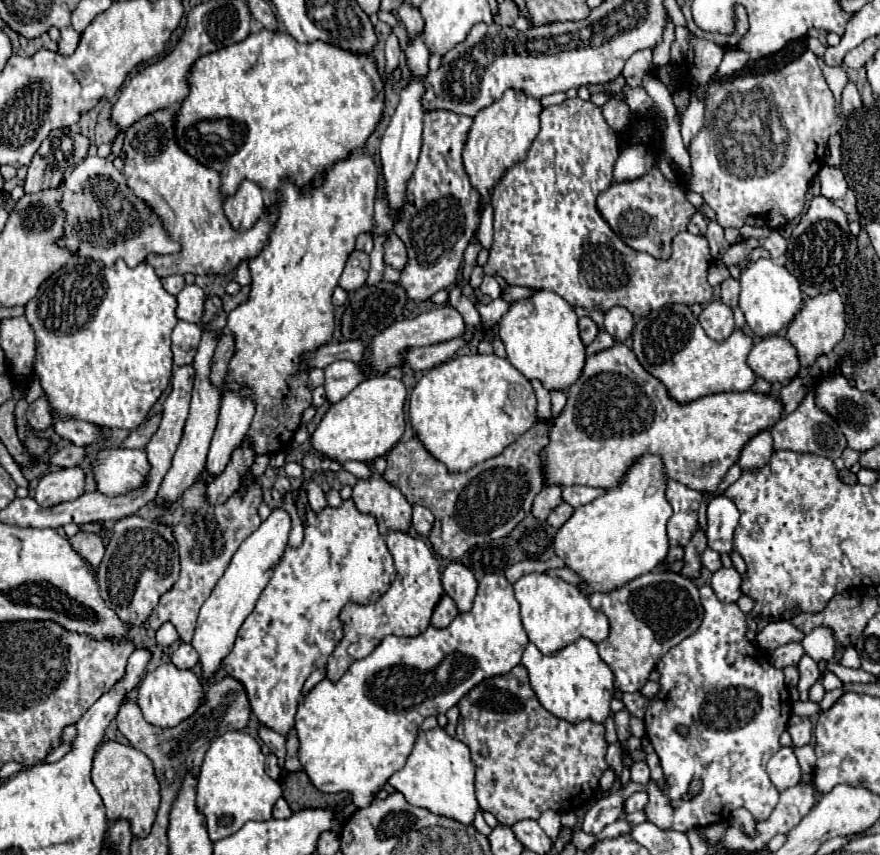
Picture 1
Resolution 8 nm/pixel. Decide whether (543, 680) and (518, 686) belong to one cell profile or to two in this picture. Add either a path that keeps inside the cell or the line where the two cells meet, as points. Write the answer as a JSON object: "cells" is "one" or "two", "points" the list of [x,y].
{"cells":"two","points":[[521,664],[528,672],[530,687],[534,690],[538,701],[552,715],[570,723],[590,720],[594,721],[594,723],[604,724]]}

